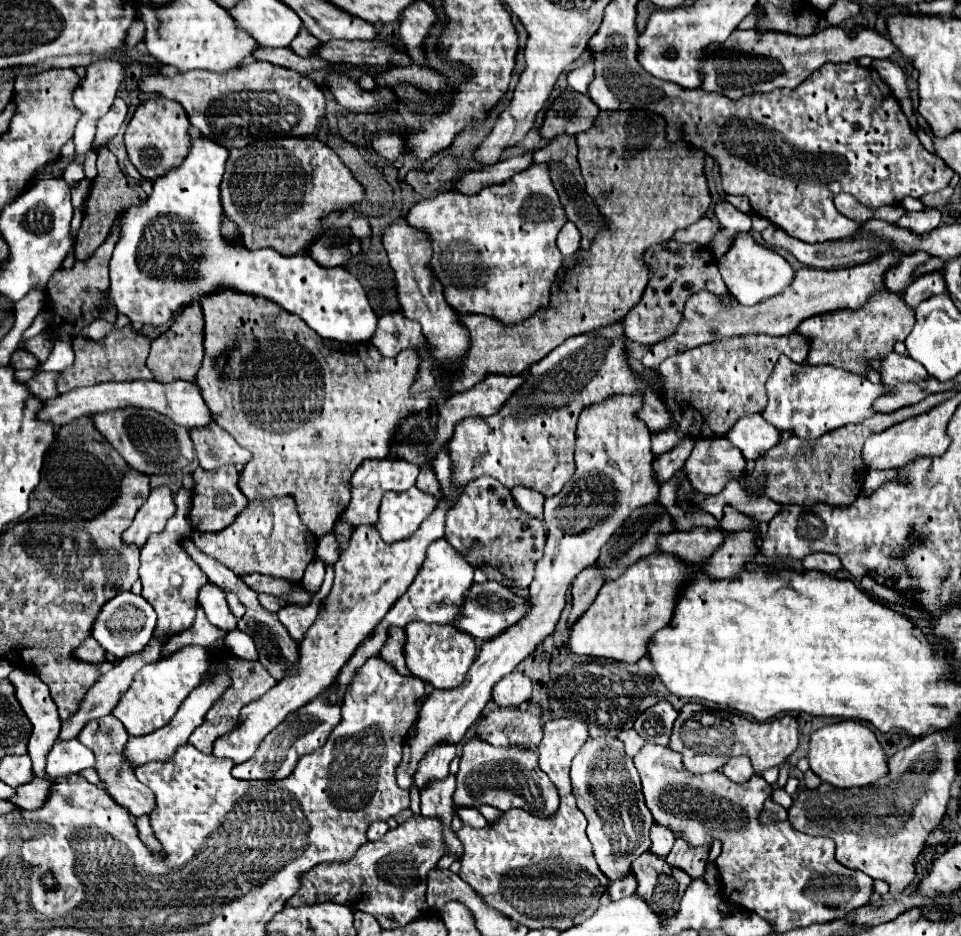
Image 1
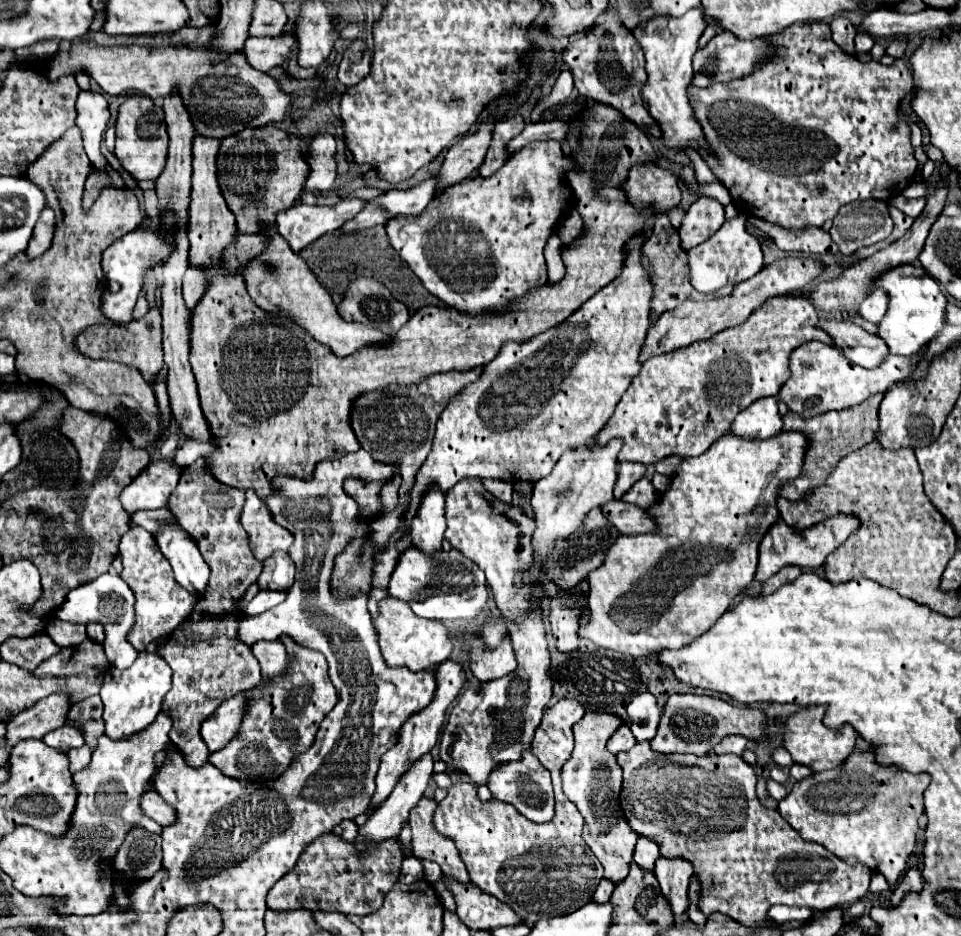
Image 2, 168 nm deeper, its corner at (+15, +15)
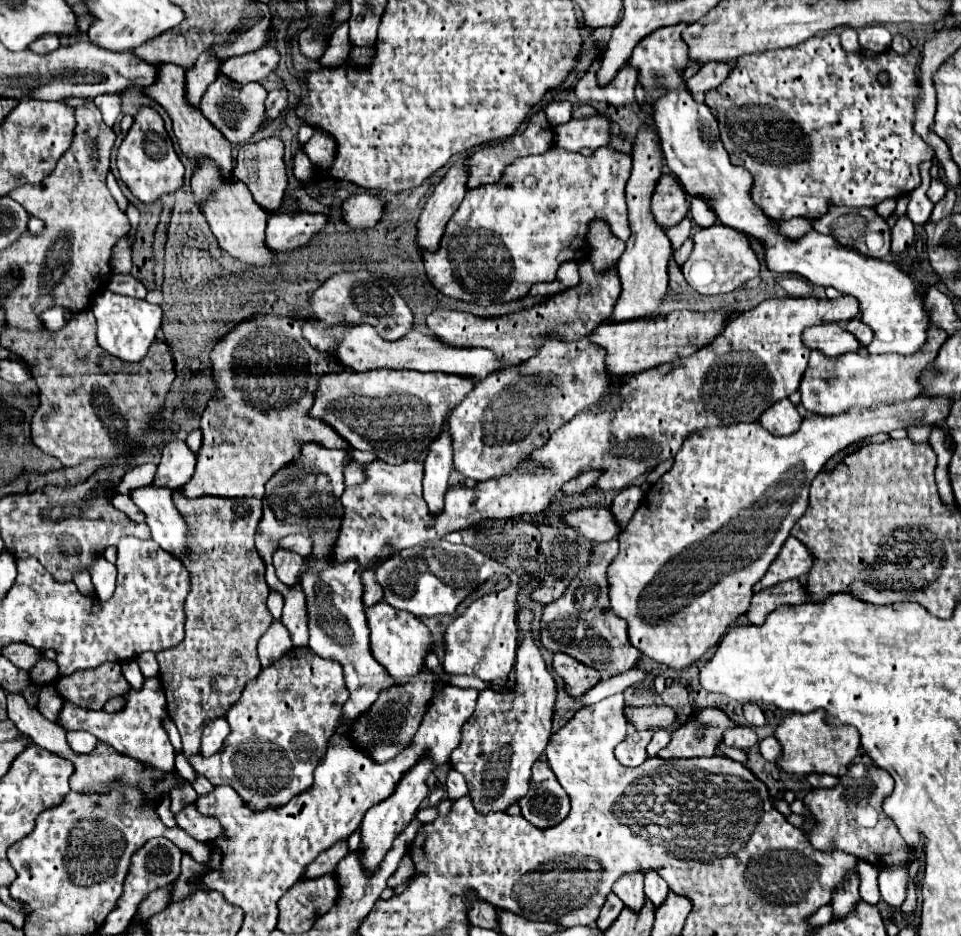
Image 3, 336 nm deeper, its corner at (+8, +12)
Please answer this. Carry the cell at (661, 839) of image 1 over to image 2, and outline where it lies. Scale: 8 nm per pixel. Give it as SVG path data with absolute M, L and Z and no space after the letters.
M638 837L636 849L634 849L634 861L636 861L642 869L650 871L650 869L654 869L656 855L658 855L658 845L656 845L650 837Z

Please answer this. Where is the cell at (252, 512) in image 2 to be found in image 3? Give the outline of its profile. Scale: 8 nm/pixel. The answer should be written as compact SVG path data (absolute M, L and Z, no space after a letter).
M295 534L295 536L285 536L279 544L281 548L287 548L291 552L297 552L299 556L309 556L311 554L311 538L303 536L303 534Z

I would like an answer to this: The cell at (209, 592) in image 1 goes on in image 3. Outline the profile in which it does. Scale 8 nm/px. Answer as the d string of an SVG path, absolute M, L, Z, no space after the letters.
M147 484L131 490L129 496L145 514L145 522L151 528L151 538L163 550L183 558L187 554L187 524L171 500L173 490Z

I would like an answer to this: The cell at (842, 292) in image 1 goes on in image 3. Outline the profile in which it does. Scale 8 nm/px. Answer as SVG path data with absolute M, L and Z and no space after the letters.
M675 310L669 314L659 314L651 316L651 320L627 320L623 324L601 324L595 332L589 334L589 340L607 352L607 370L613 372L613 376L623 376L623 374L633 374L633 372L643 372L649 368L655 368L665 362L675 362L679 358L691 356L705 344L709 344L723 328L729 312L719 310L719 312L691 312L691 310Z

